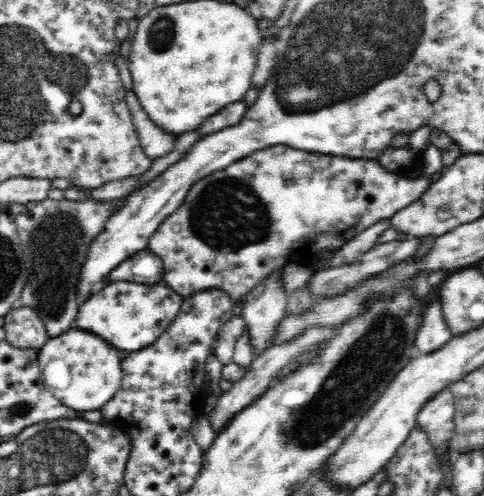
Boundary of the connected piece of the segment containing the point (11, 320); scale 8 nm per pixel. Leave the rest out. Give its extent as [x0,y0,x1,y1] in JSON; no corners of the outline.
[3,304,49,350]

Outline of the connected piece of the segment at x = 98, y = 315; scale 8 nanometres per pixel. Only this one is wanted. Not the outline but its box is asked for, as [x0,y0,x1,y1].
[76,282,183,350]

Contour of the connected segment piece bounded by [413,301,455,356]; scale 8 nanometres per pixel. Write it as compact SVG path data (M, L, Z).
M437 301L426 306L413 346L418 354L424 356L442 348L453 336L455 335L448 330L442 318L439 301Z

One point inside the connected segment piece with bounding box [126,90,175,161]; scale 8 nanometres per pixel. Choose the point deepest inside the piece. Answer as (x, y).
(155, 142)

